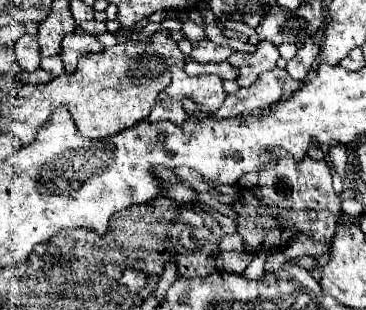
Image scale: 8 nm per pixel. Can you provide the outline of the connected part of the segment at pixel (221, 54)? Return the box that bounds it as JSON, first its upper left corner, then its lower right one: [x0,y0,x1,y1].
[189,40,231,64]

